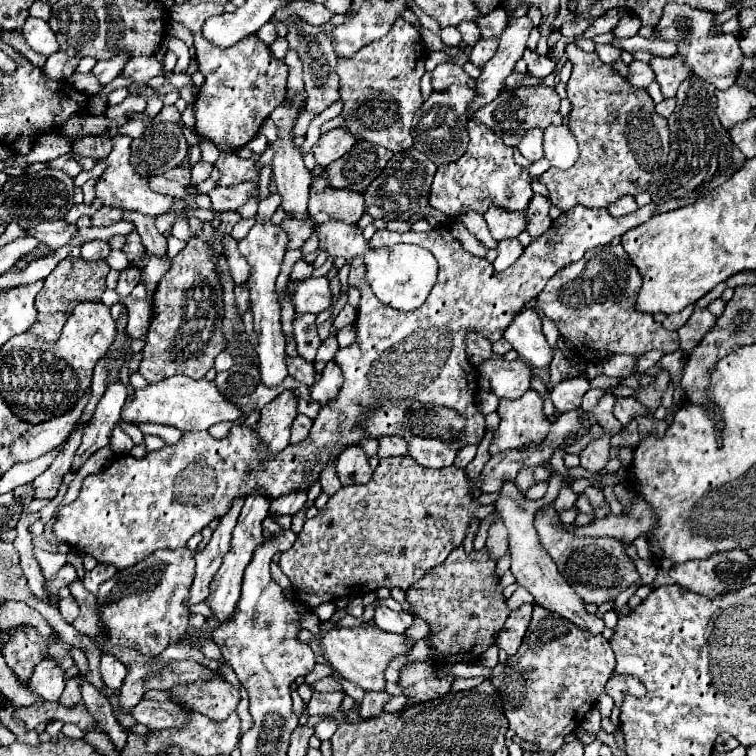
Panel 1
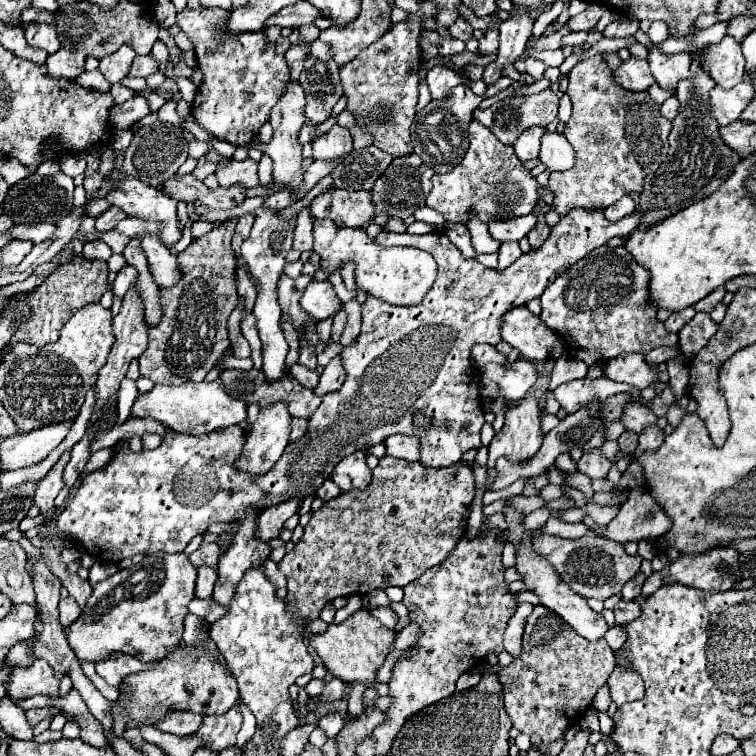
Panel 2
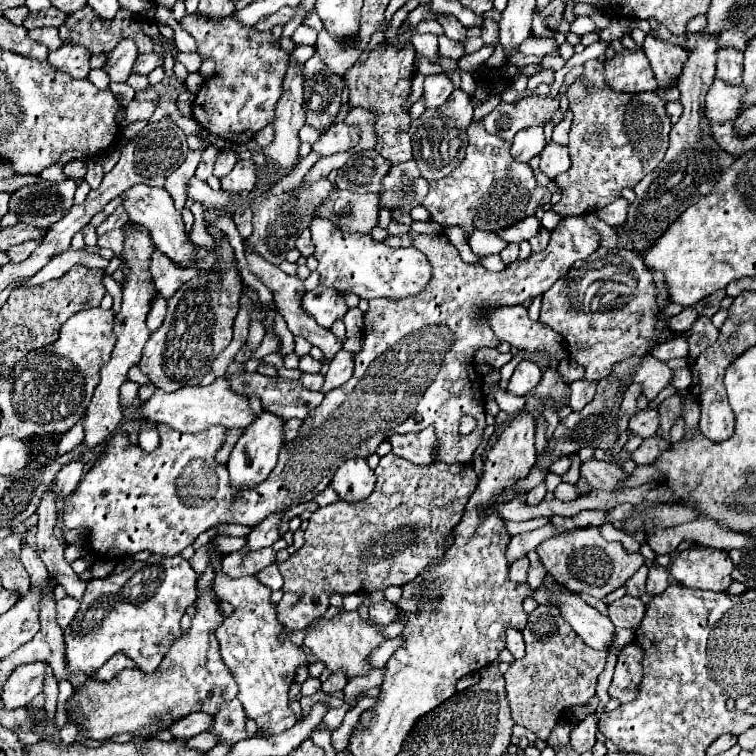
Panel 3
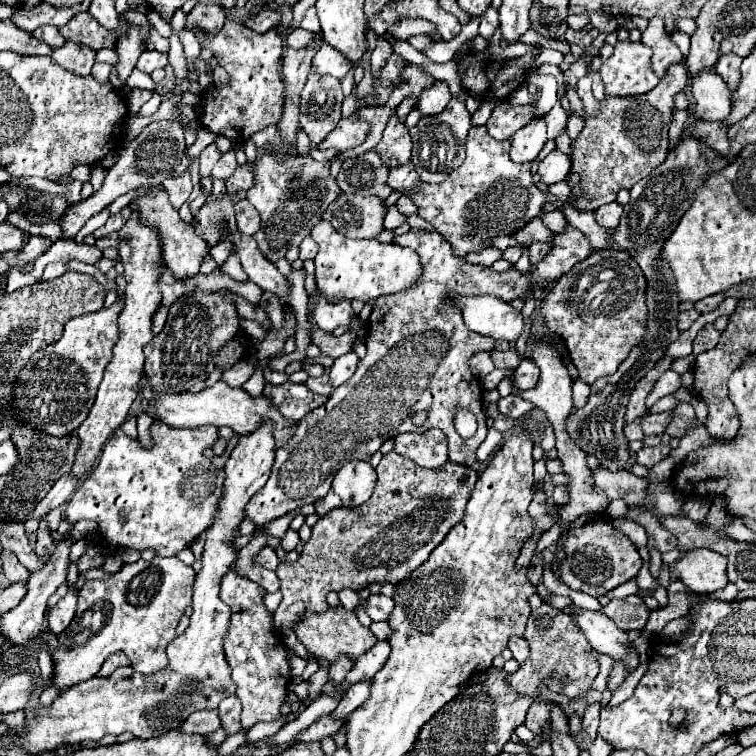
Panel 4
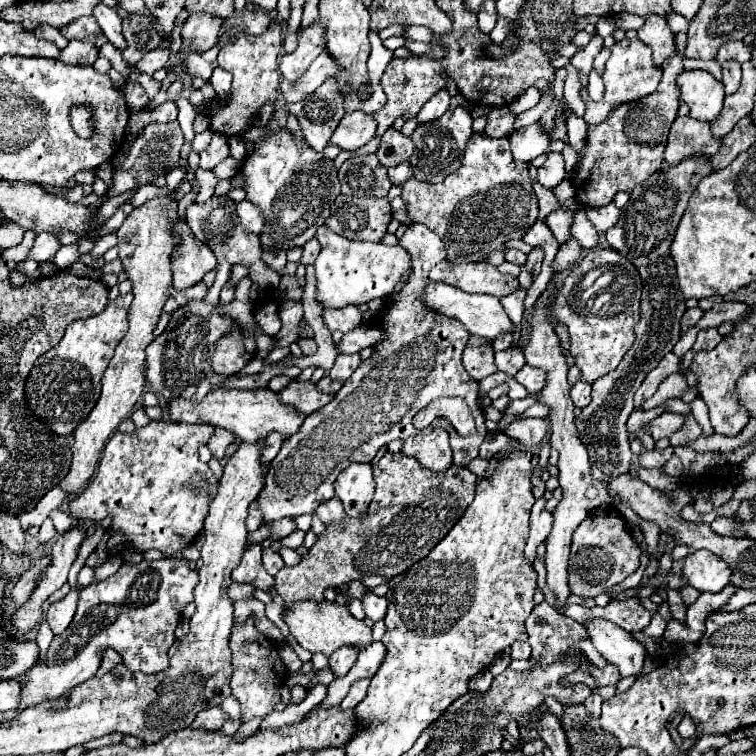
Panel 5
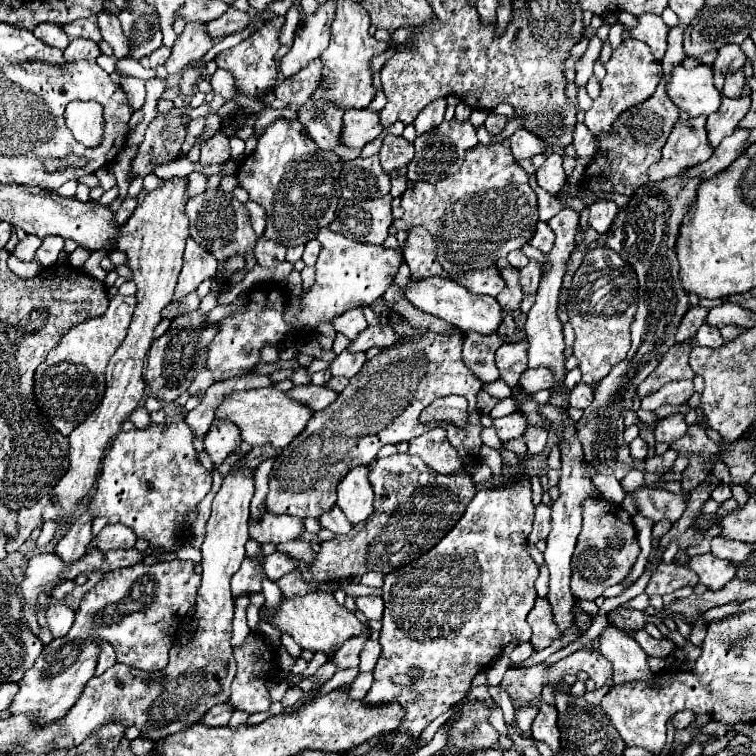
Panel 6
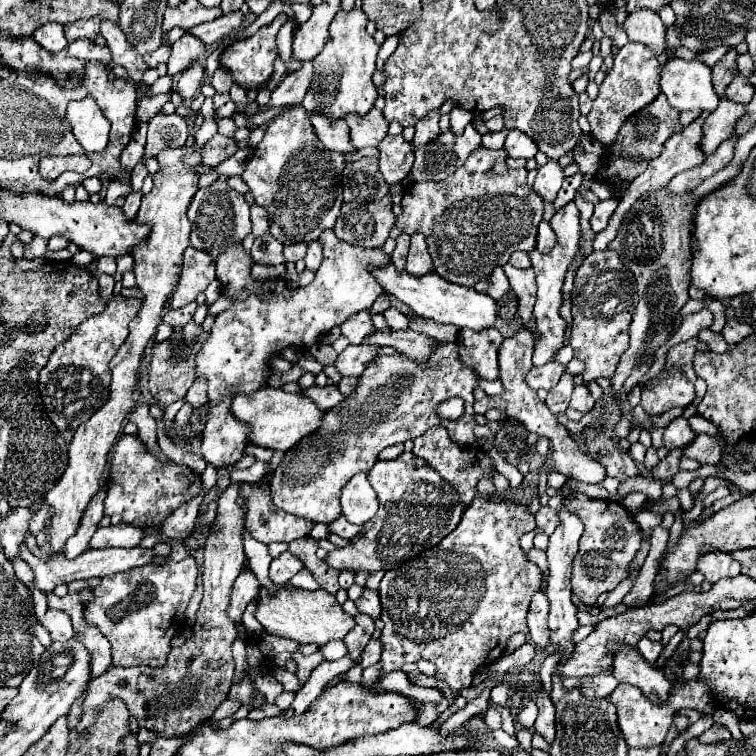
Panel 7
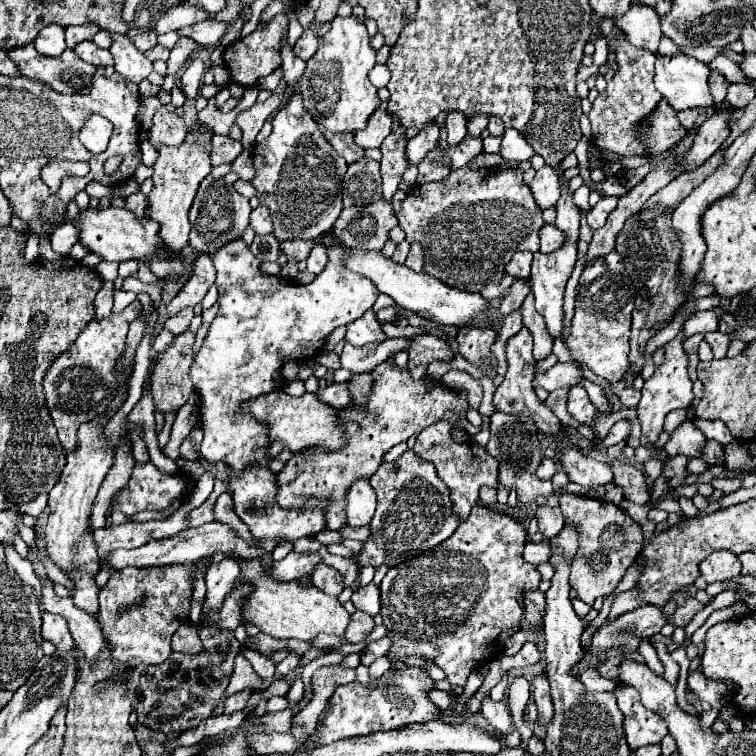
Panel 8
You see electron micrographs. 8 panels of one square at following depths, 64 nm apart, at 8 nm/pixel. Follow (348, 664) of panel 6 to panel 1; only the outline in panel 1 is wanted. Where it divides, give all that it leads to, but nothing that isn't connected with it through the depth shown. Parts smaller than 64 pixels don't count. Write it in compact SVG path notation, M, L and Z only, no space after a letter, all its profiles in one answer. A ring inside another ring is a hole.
M314 692L308 702L308 714L324 714L330 716L340 708L344 692Z

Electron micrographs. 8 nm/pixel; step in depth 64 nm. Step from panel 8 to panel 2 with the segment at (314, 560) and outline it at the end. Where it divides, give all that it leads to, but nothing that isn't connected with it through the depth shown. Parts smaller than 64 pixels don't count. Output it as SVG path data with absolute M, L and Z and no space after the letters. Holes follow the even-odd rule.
M250 510L246 514L246 520L240 522L240 530L234 536L234 544L220 556L220 564L218 564L220 576L214 586L214 596L212 596L218 604L230 604L234 596L234 584L242 580L246 570L254 566L262 566L272 552L268 544L258 542L254 538L256 522L258 522L258 514Z

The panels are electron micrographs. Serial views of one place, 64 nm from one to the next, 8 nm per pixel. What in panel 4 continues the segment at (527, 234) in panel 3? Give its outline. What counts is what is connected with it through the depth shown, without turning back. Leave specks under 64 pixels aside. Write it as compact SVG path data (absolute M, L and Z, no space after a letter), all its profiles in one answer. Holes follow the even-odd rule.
M534 218L530 224L526 224L520 232L514 234L514 238L522 244L532 244L532 242L546 242L552 246L552 238L554 234L550 230L546 230L544 222L540 218Z

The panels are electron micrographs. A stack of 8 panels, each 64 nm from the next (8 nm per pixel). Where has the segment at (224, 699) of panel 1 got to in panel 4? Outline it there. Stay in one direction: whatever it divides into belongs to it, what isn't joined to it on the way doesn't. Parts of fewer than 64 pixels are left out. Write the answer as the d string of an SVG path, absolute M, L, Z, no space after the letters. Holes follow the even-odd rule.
M264 422L256 432L240 436L236 448L230 452L224 466L224 488L218 502L218 514L206 530L206 544L202 552L202 570L194 582L194 614L190 616L188 630L170 642L166 654L170 664L156 674L138 674L130 666L120 666L106 678L90 678L68 688L60 694L52 706L36 706L26 714L24 734L8 728L4 744L18 744L26 754L54 752L68 748L84 740L100 740L106 734L130 732L136 738L148 740L182 726L186 718L196 710L214 710L218 704L234 694L234 682L230 678L230 666L224 654L224 636L230 628L232 610L220 600L220 582L228 570L232 570L238 550L234 540L238 538L238 526L244 520L244 508L250 498L266 484L274 464L274 436L272 424Z

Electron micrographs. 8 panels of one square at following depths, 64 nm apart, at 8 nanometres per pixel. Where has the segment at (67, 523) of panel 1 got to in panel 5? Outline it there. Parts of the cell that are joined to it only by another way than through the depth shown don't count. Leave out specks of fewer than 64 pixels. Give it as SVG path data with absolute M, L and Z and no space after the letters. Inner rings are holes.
M410 224L400 238L400 246L412 256L412 274L402 292L398 292L380 312L380 328L386 332L386 340L374 346L372 358L358 366L330 404L312 412L304 420L298 434L288 438L278 456L270 462L266 486L258 498L264 520L268 522L284 516L296 518L314 514L322 502L334 498L334 478L346 466L352 462L372 462L376 452L390 440L404 440L406 434L420 434L422 430L414 428L412 418L428 406L428 402L440 396L464 398L476 420L476 434L464 438L448 420L438 418L438 426L450 434L454 464L468 466L470 460L478 456L480 444L486 438L484 414L478 404L478 382L472 380L462 366L462 352L470 332L460 322L444 318L420 304L418 296L424 294L424 286L430 282L446 282L464 292L482 292L496 298L514 292L520 284L516 278L500 274L486 262L464 266L450 264L442 240L422 224ZM570 238L566 244L562 244L558 248L558 254L554 258L552 270L554 272L562 272L564 268L570 268L580 258L580 254L582 254L582 246L574 238ZM150 422L144 428L136 428L132 434L114 432L104 448L104 456L100 460L96 476L88 482L86 492L70 502L70 514L74 518L112 518L112 528L118 528L126 534L126 538L134 544L136 550L146 552L156 548L166 556L178 554L184 546L188 546L196 534L204 526L206 508L210 506L210 498L214 498L218 490L218 482L208 464L198 460L198 448L208 442L212 436L212 426L184 424L184 422Z

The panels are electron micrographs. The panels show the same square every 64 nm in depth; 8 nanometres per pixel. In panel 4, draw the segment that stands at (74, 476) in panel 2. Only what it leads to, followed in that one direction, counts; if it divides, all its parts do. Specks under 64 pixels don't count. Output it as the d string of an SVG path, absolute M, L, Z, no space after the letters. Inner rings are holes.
M70 472L64 474L64 476L52 486L52 490L38 502L36 510L26 516L26 520L32 520L32 518L34 518L34 520L42 520L48 512L52 512L54 508L62 506L62 504L74 494L76 486L78 486L78 480L76 480Z

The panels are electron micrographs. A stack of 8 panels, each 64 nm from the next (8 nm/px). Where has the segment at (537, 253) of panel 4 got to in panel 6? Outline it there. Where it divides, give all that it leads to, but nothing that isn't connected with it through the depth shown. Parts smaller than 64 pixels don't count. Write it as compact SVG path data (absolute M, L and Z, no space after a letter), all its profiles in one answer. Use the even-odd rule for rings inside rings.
M530 260L528 266L524 266L520 272L520 288L524 296L530 296L538 290L538 282L540 282L540 264L536 260Z

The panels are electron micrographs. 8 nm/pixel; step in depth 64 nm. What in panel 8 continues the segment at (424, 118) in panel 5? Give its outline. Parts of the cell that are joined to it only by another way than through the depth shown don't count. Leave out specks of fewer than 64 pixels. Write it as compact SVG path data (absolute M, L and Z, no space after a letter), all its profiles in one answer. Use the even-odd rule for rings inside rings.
M432 122L428 124L424 130L420 130L420 134L412 140L408 140L408 146L406 146L406 158L408 158L408 164L410 166L418 166L424 156L434 150L438 146L438 136L440 136L440 130L438 126Z

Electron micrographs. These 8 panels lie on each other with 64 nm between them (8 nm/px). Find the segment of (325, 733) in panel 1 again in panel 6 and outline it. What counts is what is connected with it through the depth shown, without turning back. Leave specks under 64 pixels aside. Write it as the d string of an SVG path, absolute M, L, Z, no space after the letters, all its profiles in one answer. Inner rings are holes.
M362 672L362 674L352 682L352 686L350 686L350 696L352 696L354 700L362 700L362 698L368 694L372 682L374 682L372 672Z

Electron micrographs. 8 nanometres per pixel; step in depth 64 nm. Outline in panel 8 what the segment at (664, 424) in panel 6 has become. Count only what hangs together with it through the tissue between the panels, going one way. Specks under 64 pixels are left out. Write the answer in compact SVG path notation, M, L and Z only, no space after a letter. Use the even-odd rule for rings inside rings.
M686 420L684 424L680 424L678 430L672 432L672 438L664 446L664 450L670 456L684 454L686 458L700 458L700 452L706 446L706 442L708 438L690 420Z

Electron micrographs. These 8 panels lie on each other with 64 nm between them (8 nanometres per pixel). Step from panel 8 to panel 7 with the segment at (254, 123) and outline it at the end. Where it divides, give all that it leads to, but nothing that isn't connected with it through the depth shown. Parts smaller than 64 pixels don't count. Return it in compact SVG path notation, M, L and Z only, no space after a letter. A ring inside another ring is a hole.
M306 62L302 66L302 70L284 76L284 80L272 92L272 98L270 98L268 106L270 108L282 108L282 106L290 106L290 104L302 102L308 86L310 86L310 80L312 80L312 70L314 70L312 64Z

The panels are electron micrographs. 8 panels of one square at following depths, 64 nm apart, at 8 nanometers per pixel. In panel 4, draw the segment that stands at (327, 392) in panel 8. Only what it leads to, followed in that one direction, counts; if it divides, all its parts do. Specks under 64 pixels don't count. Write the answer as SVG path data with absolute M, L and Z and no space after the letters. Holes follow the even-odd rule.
M286 382L282 386L266 384L264 394L272 400L272 404L286 418L292 418L296 422L328 400L326 396L320 396L320 394L314 394L312 390L308 390L306 384L294 384L294 382Z

